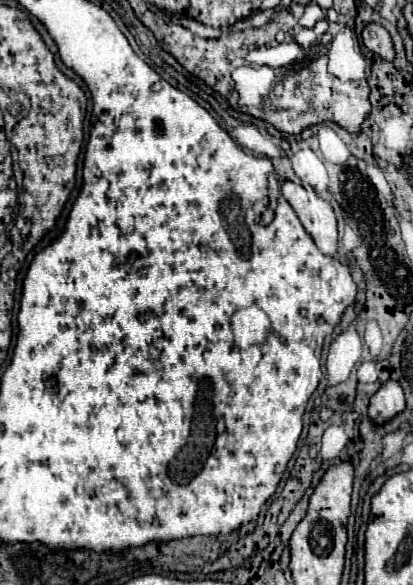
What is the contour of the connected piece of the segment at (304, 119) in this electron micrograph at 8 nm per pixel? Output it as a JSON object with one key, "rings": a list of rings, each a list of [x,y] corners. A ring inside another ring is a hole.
{"rings":[[[319,57],[305,65],[301,71],[287,75],[283,79],[283,95],[275,99],[275,105],[271,105],[273,111],[267,111],[267,121],[275,125],[275,129],[283,133],[301,133],[309,125],[333,121],[347,129],[349,133],[359,133],[359,125],[365,121],[365,117],[371,111],[369,105],[369,85],[365,79],[359,81],[339,81],[335,75],[327,71],[327,57]],[[289,85],[295,85],[289,89]]]}

